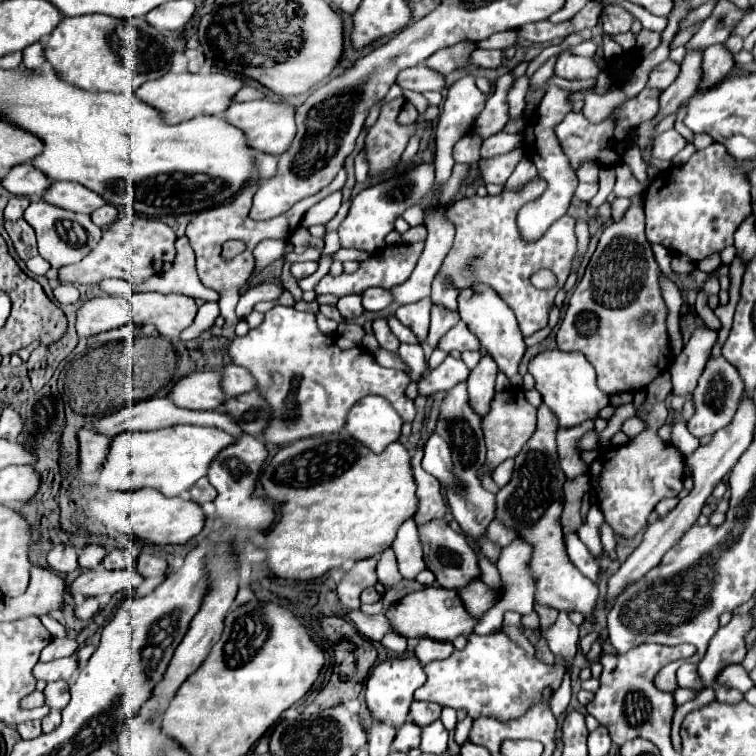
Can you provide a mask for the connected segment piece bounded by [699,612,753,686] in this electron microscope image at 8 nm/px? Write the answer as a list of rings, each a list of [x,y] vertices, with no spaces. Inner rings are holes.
[[[735,614],[727,626],[721,626],[711,638],[705,658],[699,662],[699,676],[705,686],[711,686],[717,674],[733,662],[741,662],[747,654],[745,636],[753,628],[753,614]]]

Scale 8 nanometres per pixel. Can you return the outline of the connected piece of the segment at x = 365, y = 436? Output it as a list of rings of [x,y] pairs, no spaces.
[[[367,396],[359,400],[347,416],[347,432],[365,444],[371,452],[379,454],[401,436],[403,418],[395,412],[383,396]]]

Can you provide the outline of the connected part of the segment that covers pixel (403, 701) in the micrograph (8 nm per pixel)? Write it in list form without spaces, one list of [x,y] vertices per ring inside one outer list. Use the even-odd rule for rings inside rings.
[[[397,656],[393,660],[385,660],[379,662],[369,678],[367,678],[367,690],[365,690],[365,700],[367,700],[367,708],[371,710],[371,714],[375,716],[375,720],[379,722],[387,722],[393,728],[401,728],[407,722],[409,716],[409,706],[413,702],[413,694],[419,686],[425,684],[425,672],[423,666],[417,662],[417,658],[403,658]]]

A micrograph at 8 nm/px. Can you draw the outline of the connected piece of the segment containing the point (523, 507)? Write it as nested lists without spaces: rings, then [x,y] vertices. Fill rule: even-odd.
[[[541,404],[537,412],[537,430],[523,446],[521,454],[515,458],[515,474],[513,480],[501,488],[497,494],[497,520],[505,522],[509,528],[515,528],[523,540],[533,544],[535,552],[531,556],[529,568],[537,580],[535,600],[557,610],[575,610],[585,616],[585,620],[595,620],[595,604],[597,604],[597,584],[587,580],[567,558],[563,548],[563,532],[561,532],[561,512],[563,512],[563,470],[557,466],[557,420],[555,414]]]

